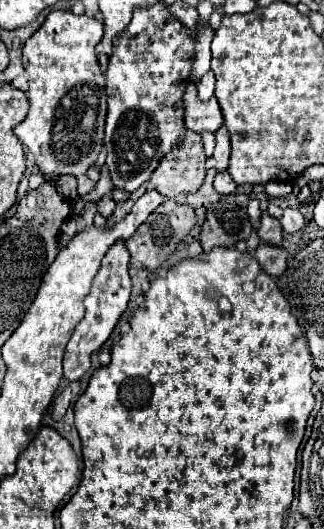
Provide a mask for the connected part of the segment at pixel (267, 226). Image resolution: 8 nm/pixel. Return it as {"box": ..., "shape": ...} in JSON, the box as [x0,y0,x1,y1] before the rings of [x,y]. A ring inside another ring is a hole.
{"box":[258,211,282,245],"shape":[[[266,211],[260,217],[260,227],[258,227],[258,237],[264,239],[266,243],[272,245],[282,245],[282,227],[280,221],[270,217]]]}

